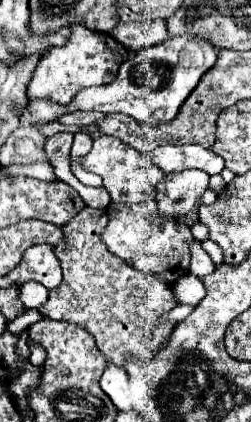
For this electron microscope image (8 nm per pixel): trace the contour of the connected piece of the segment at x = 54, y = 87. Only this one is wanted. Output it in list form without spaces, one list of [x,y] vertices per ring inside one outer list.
[[[72,24],[70,30],[70,38],[64,46],[48,48],[40,58],[28,84],[30,98],[50,98],[52,102],[66,104],[82,88],[112,82],[118,74],[120,62],[128,58],[128,50],[108,34],[88,30],[84,24]]]

